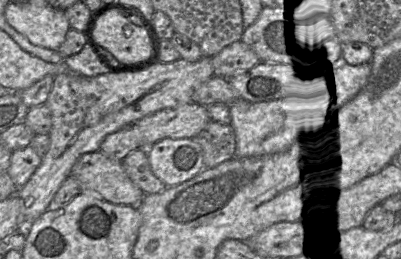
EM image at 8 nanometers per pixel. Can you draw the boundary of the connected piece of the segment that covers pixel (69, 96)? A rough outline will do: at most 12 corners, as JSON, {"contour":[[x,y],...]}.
{"contour":[[210,57],[138,72],[56,75],[49,149],[19,229],[53,205],[84,154],[158,111],[193,103]]}

